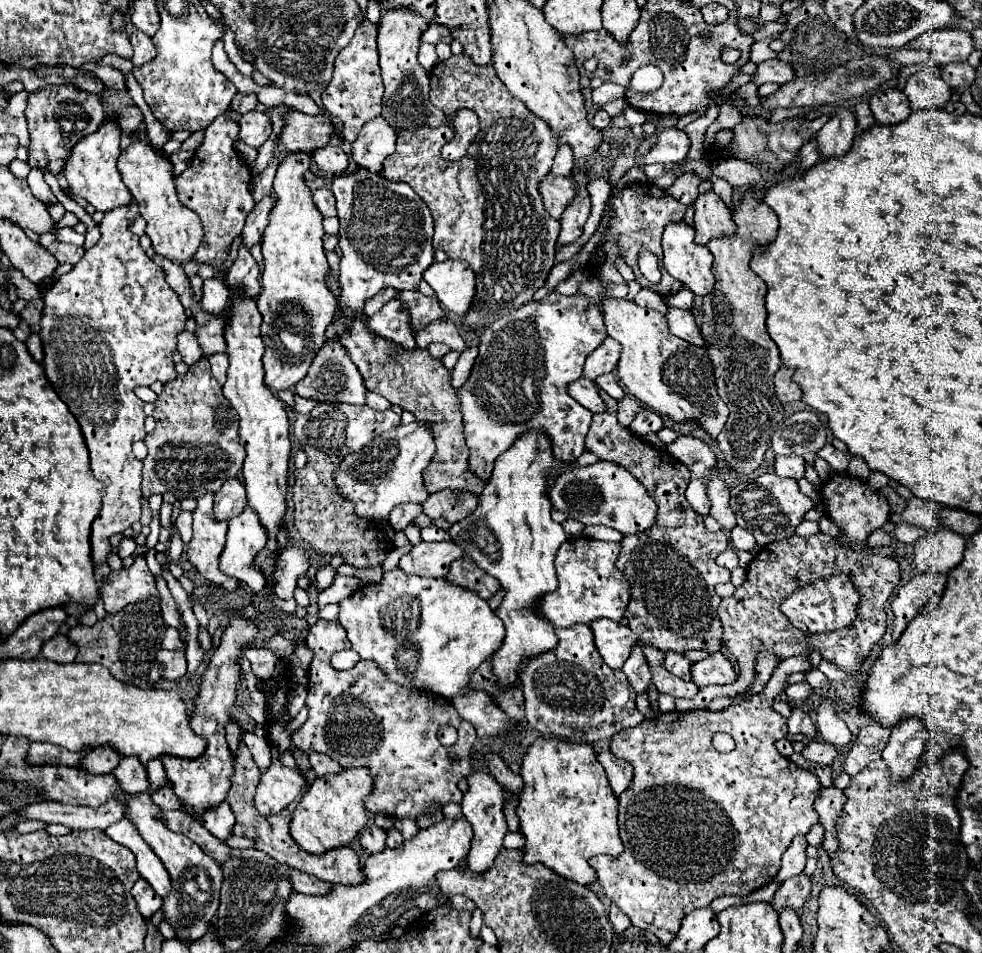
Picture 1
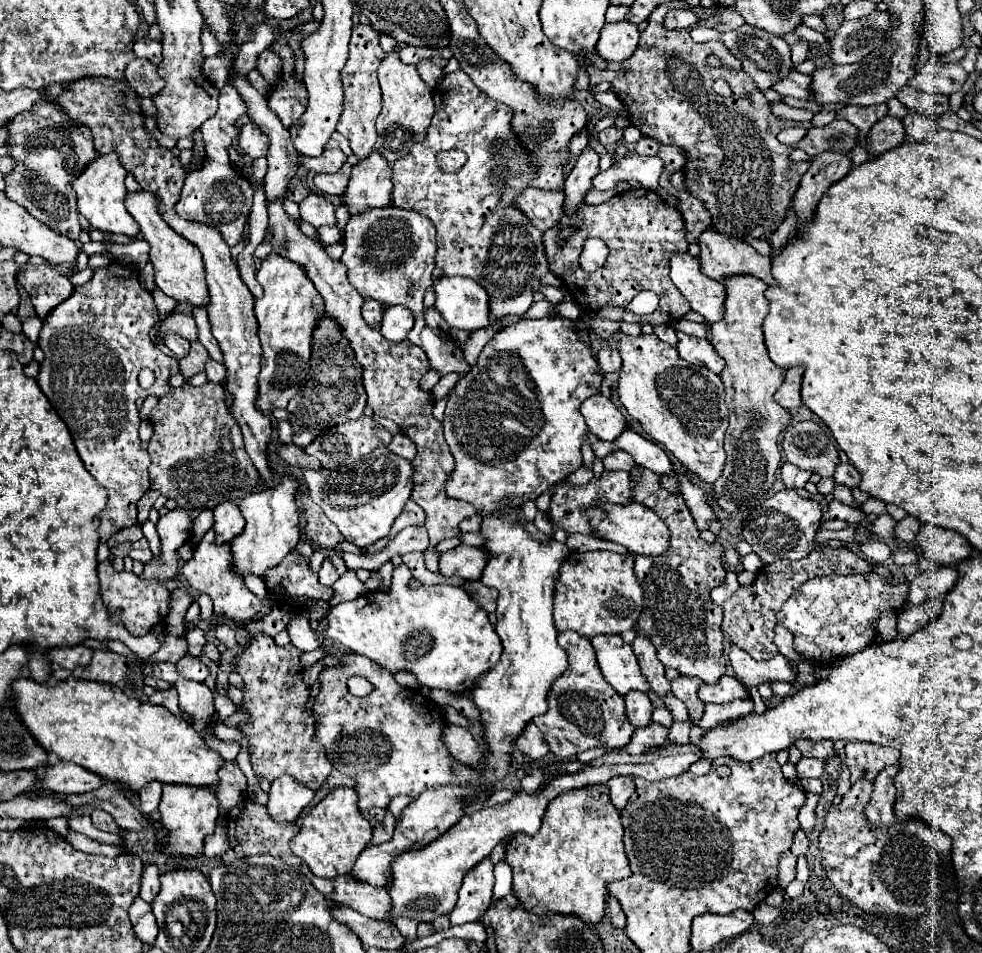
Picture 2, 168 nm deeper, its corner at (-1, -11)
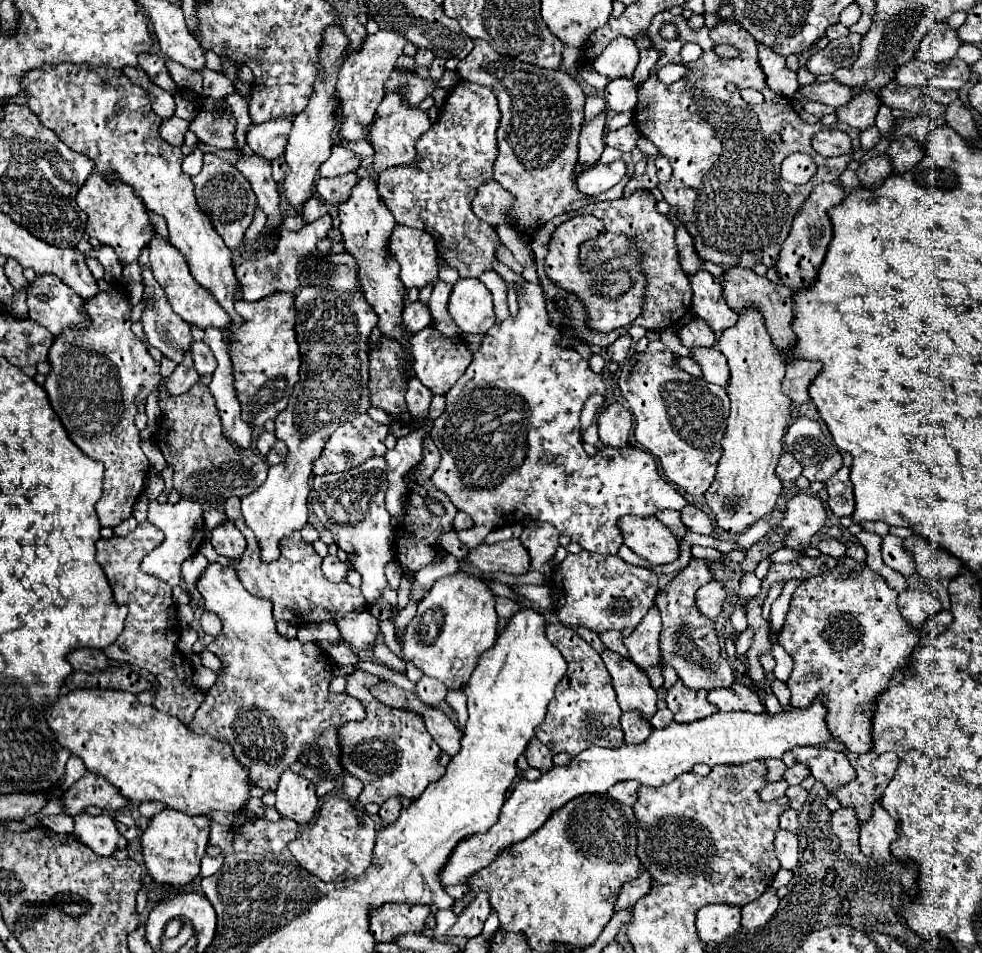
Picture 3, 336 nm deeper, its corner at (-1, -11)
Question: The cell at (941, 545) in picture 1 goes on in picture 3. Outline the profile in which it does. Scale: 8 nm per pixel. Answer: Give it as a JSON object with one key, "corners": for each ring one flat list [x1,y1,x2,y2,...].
{"corners":[[904,591,898,595,898,611,904,617,904,621,912,629,920,629,922,623,940,611,940,603,936,597,932,597,928,591]]}

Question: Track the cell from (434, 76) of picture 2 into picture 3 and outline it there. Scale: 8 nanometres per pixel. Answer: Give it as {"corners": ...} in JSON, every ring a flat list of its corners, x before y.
{"corners":[[419,48,414,59,417,66,429,68,435,58,434,53,428,48]]}

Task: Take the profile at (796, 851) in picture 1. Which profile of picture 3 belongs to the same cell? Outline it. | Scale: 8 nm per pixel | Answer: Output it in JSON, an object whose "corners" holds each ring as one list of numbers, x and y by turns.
{"corners":[[794,809,784,811,784,813,780,815,780,827,796,833,796,829,798,829,798,813,796,813]]}

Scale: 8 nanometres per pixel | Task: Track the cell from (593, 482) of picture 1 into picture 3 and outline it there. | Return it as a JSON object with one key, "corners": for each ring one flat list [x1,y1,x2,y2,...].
{"corners":[[626,515,620,519,620,529,624,543,640,557,644,557,652,567,662,563,672,563,678,559,678,539,668,527,664,527,656,517,640,519]]}

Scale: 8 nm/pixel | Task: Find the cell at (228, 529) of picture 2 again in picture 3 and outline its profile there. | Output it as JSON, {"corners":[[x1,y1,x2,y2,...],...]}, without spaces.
{"corners":[[226,521,224,527,216,527,216,531,212,531,210,543,218,555,224,555,228,559,240,559,246,549,246,539,232,521]]}

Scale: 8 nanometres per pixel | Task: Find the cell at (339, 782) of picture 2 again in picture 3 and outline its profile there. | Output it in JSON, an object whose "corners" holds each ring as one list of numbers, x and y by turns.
{"corners":[[348,773,344,775,344,793,346,793,352,801,358,799,358,795,362,793,362,789,364,789,364,785,362,785,360,779,356,779,356,777,348,775]]}

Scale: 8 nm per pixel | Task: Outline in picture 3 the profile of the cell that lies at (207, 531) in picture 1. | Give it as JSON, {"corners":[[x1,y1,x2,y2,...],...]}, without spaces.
{"corners":[[218,563,208,565,198,581,198,591,204,597,204,607,216,613,222,621,222,633,208,645,208,649,222,661,222,671,188,727,200,735,208,733,216,735,216,739,226,739,234,749,238,763,250,771,250,781,256,787,274,791,278,787,278,775,290,769,312,781,316,795,324,797,336,787,342,773,338,729,348,721,362,721,366,717,364,705,348,693,336,695,328,691,336,663,320,643,302,643,298,639,282,637,274,625,272,603,246,591,236,579,234,567,222,567]]}

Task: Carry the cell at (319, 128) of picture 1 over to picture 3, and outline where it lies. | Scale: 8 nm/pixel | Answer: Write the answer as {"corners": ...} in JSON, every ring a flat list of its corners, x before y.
{"corners":[[334,145,330,159,320,167,320,177,338,177,344,173,356,173,360,169,360,161,362,159,354,151,342,145]]}

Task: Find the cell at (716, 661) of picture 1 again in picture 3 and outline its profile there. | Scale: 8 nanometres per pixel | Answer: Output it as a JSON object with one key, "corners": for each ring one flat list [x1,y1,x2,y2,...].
{"corners":[[734,683,732,689,714,689,708,693,708,701,714,703,720,711,748,711,748,713,764,713,764,703,758,693,750,687]]}

